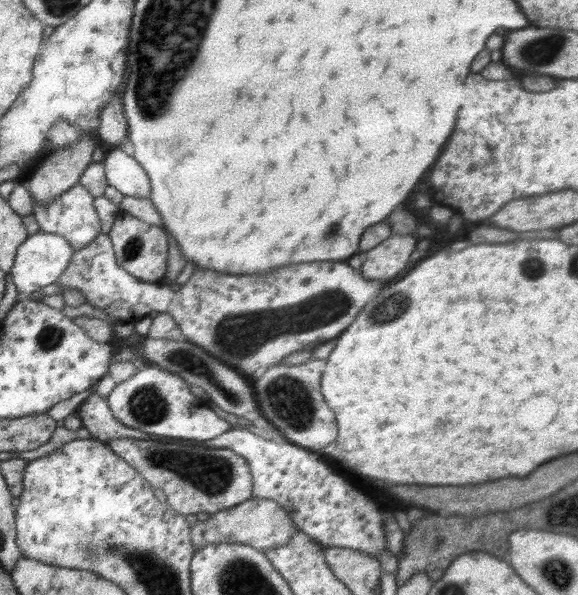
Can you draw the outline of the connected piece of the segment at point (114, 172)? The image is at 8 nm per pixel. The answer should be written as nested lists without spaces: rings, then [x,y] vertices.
[[[110,147],[102,160],[108,185],[124,195],[150,197],[150,181],[144,168],[121,148]]]

